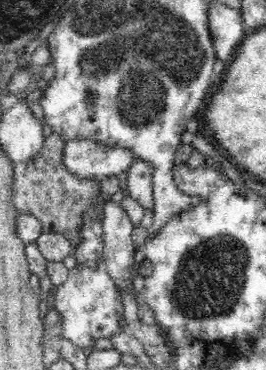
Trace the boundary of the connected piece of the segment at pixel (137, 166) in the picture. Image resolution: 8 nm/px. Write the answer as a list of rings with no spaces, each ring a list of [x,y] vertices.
[[[135,159],[127,171],[129,197],[152,211],[154,208],[152,163]]]

